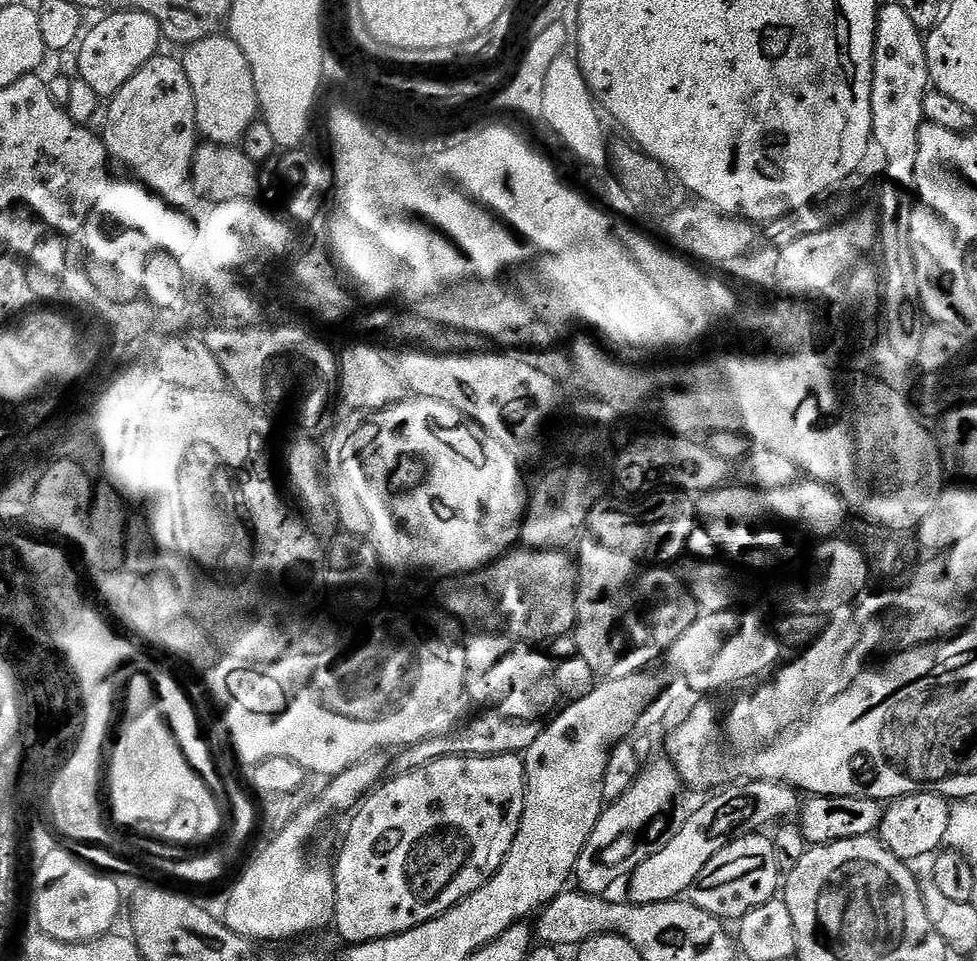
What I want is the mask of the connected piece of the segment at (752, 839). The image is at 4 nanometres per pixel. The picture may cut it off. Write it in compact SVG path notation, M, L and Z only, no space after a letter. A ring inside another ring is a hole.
M764 834L743 836L714 854L686 893L690 903L721 922L738 922L750 910L758 910L758 906L777 899L782 888L780 859L776 856L775 843L766 837Z

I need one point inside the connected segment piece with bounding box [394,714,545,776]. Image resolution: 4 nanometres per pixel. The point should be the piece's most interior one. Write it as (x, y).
(494, 735)

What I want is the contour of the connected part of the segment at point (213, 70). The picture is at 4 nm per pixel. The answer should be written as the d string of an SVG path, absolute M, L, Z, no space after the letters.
M228 34L207 36L187 45L183 52L182 63L194 94L199 135L217 144L239 145L246 128L258 116L254 74L246 54L242 54Z

